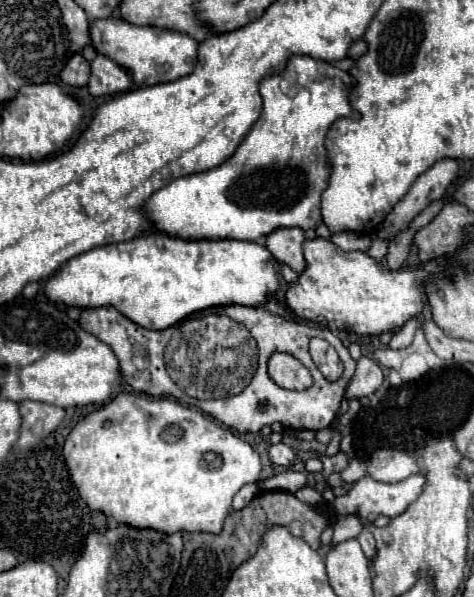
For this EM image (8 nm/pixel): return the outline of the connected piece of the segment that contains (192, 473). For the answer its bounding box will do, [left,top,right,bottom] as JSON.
[63,392,261,534]

